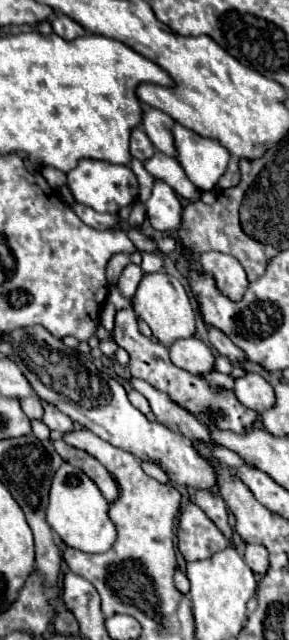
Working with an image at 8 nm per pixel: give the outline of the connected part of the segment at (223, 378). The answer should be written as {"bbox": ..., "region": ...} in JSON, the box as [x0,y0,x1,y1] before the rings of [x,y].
{"bbox":[199,372,233,390],"region":[[[211,372],[211,374],[199,374],[201,378],[205,378],[215,390],[225,390],[225,388],[233,388],[233,378],[227,374],[219,374],[219,372]]]}

